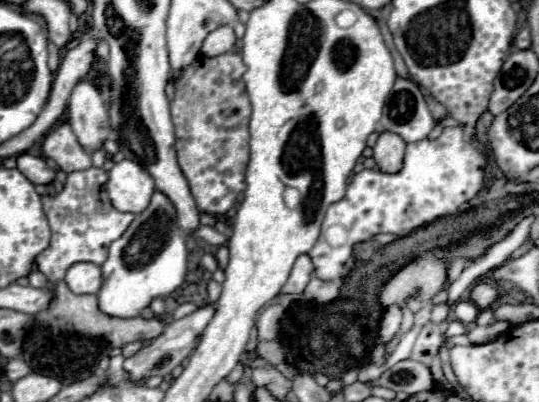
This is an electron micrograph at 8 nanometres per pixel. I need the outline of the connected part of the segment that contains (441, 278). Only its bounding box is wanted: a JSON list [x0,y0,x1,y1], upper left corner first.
[379,257,447,311]

